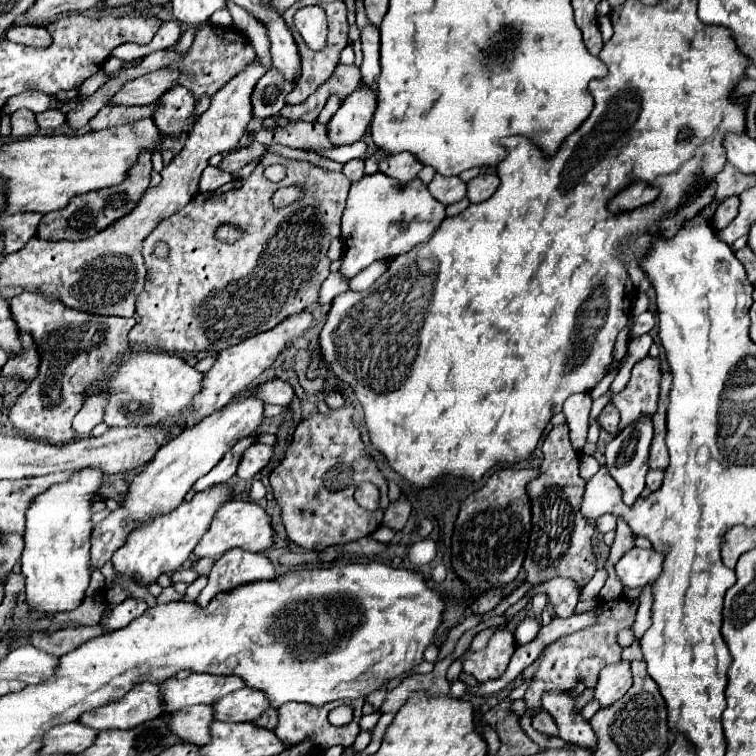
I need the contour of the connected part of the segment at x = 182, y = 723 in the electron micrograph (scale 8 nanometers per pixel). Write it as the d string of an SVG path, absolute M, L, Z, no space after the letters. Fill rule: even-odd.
M194 705L194 707L180 709L168 715L166 719L172 735L176 735L184 743L200 747L210 741L208 725L212 723L212 715L214 711L210 705Z

